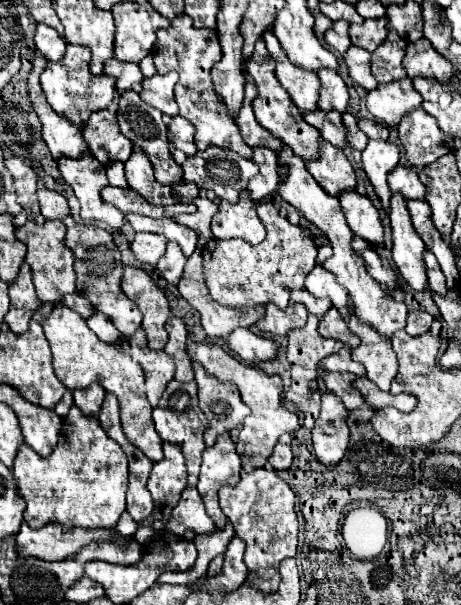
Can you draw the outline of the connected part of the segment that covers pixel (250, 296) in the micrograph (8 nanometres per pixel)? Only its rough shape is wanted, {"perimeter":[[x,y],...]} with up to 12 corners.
{"perimeter":[[260,202],[260,246],[202,250],[222,306],[288,306],[318,264],[312,234]]}

